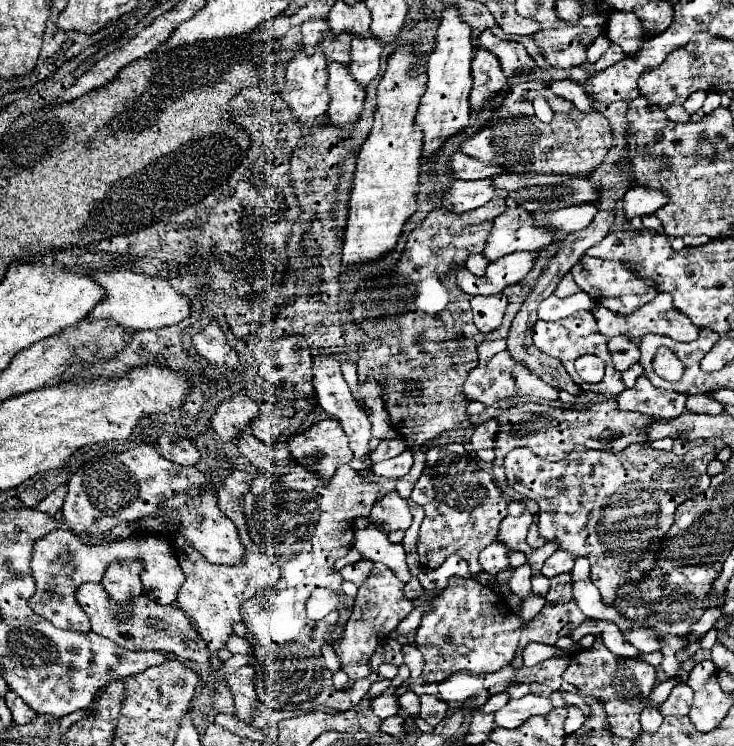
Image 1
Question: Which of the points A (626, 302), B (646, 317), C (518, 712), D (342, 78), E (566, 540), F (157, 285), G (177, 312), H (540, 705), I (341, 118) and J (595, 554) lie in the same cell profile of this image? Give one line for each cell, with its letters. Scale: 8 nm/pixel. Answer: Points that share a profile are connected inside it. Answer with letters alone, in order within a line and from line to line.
A
B
C H
D I
E J
F G

